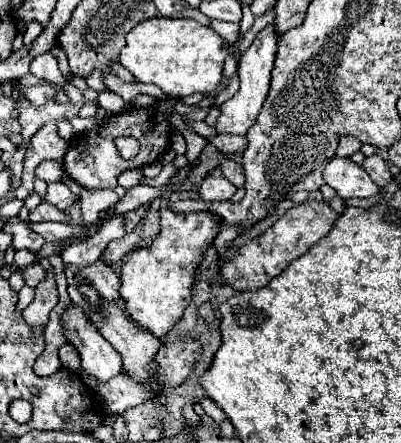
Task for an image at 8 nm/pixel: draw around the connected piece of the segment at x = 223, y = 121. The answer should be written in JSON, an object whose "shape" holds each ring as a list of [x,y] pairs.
{"shape":[[[272,25],[262,29],[252,45],[244,51],[242,59],[238,61],[238,79],[240,79],[240,89],[238,93],[228,99],[226,103],[220,105],[220,117],[216,121],[216,131],[218,133],[232,133],[232,135],[246,135],[248,129],[256,123],[256,117],[264,105],[264,99],[268,95],[270,87],[270,71],[274,67],[274,57],[276,57],[276,33],[272,33]]]}

